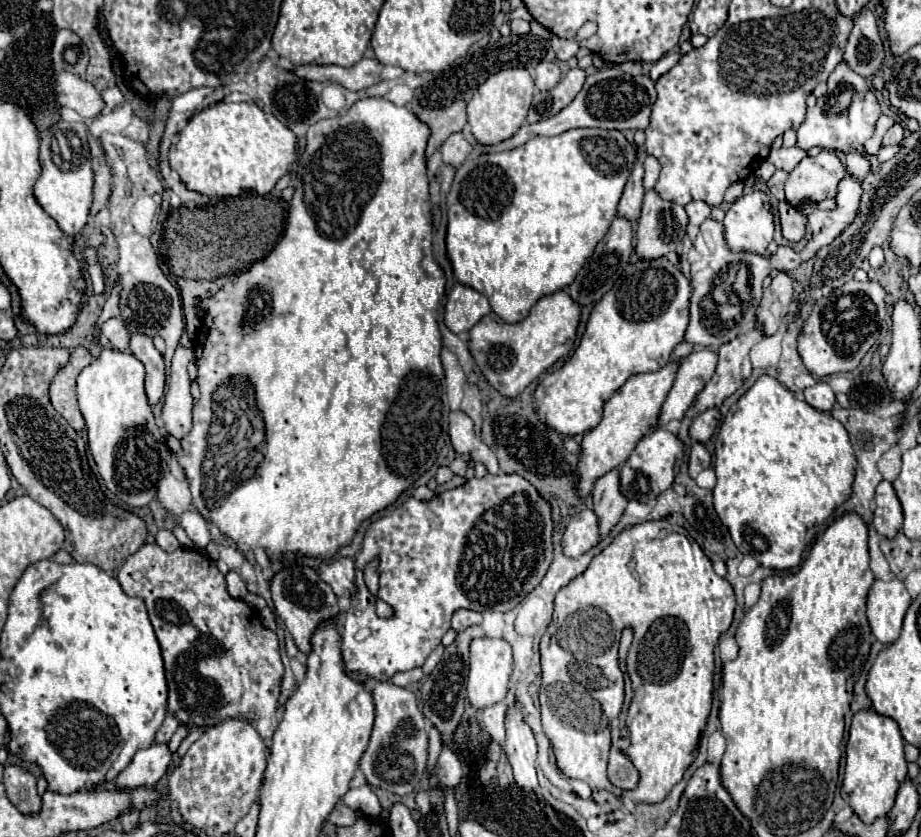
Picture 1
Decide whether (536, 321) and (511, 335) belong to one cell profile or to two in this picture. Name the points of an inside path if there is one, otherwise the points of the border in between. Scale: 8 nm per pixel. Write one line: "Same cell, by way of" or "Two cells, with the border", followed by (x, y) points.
Same cell, by way of (525, 332)

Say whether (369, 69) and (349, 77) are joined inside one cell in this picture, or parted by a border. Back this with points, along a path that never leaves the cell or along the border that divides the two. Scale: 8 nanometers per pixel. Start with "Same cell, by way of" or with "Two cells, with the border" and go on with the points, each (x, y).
Same cell, by way of (359, 69)

